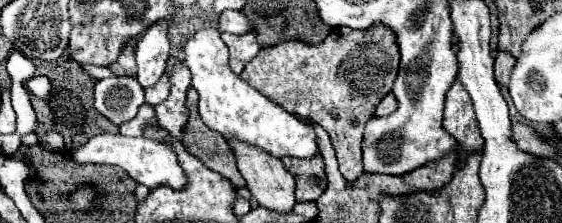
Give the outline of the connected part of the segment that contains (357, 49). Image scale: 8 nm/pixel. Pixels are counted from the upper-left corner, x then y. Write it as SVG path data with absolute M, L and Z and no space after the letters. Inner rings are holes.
M378 25L370 31L354 31L350 27L336 27L322 43L308 45L304 41L282 41L280 45L272 45L268 49L260 49L260 53L244 65L242 79L252 83L254 89L258 89L262 95L266 95L270 101L282 105L288 113L310 119L312 123L320 125L324 131L328 131L332 147L336 151L336 159L340 165L340 173L354 181L362 175L362 135L364 125L370 117L374 117L376 105L392 91L396 73L398 73L398 45L396 37L390 29Z

